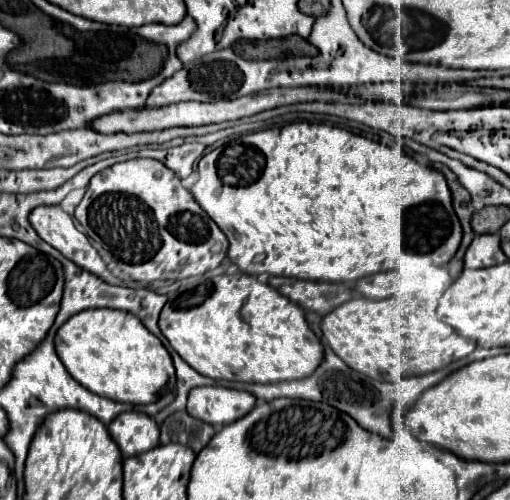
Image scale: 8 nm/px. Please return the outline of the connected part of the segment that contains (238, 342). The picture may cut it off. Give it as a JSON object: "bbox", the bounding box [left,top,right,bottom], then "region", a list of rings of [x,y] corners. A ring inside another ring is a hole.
{"bbox":[158,272,322,384],"region":[[[244,272],[212,278],[198,276],[192,278],[192,282],[192,286],[180,286],[176,292],[168,294],[168,302],[160,312],[158,326],[170,346],[194,370],[200,370],[200,374],[214,380],[260,384],[306,378],[312,374],[312,370],[316,370],[322,358],[322,342],[310,330],[304,318],[304,310],[300,310],[300,306],[294,302],[288,302],[288,298],[284,298],[278,290],[258,282],[256,276]]]}

